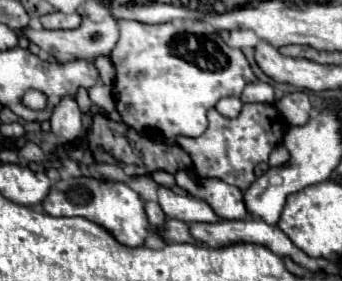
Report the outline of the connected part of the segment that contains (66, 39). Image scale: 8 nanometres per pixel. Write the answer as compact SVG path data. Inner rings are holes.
M107 17L101 23L85 19L81 23L81 27L71 29L71 31L47 31L47 29L35 31L35 29L25 29L23 35L27 35L33 43L37 43L43 51L51 53L59 63L67 63L67 61L75 61L75 59L95 61L101 55L105 55L105 57L111 55L111 51L117 45L117 39L119 39L119 25L117 25L117 21L113 17Z

